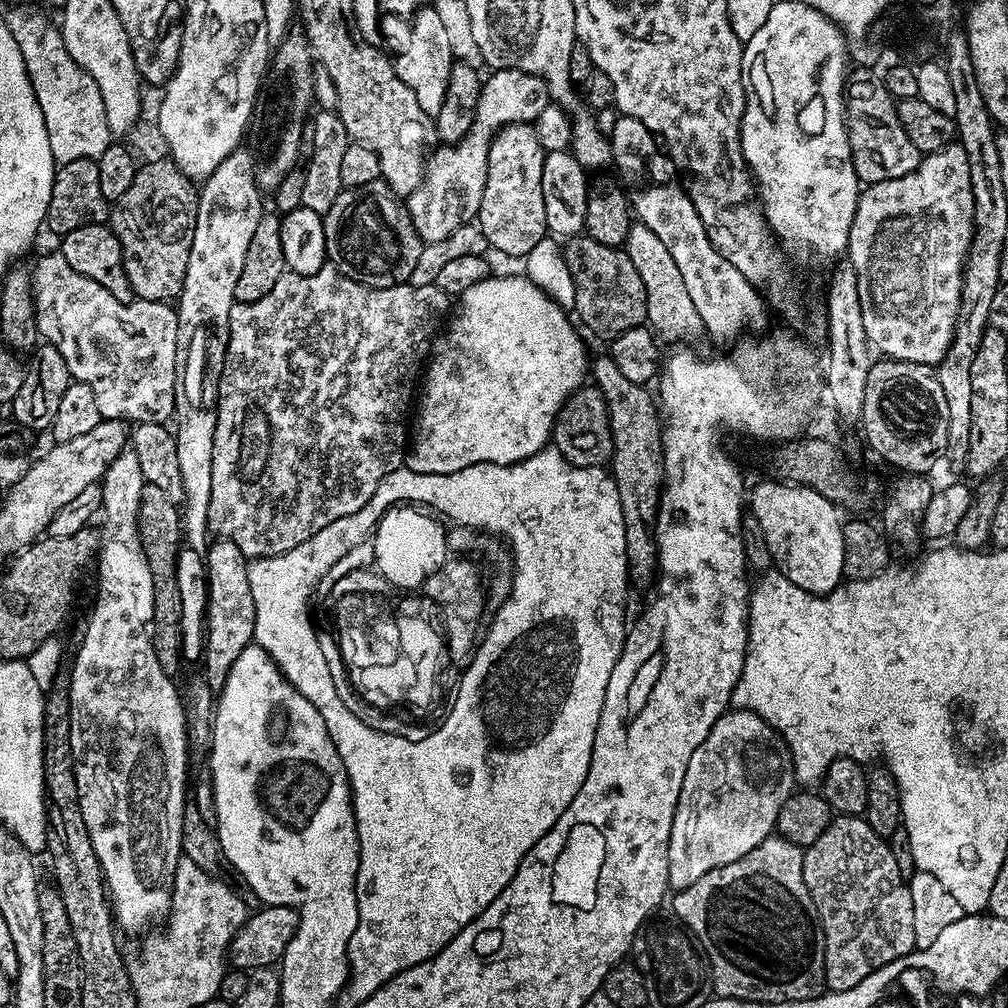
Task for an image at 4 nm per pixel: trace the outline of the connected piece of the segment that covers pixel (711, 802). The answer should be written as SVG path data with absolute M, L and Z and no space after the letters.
M745 708L722 713L714 722L710 734L706 734L702 746L694 750L686 766L686 778L682 778L682 790L678 794L668 843L669 889L690 886L698 882L702 874L710 874L710 870L726 866L742 858L742 854L750 854L758 842L773 835L778 810L782 810L782 802L786 802L793 791L792 755L780 733L758 714Z

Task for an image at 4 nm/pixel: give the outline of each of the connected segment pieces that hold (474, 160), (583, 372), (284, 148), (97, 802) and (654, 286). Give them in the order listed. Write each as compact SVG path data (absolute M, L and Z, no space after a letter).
M498 68L491 73L492 77L483 81L476 107L476 117L466 135L455 144L444 144L440 146L433 156L427 157L424 165L424 181L418 185L406 198L408 216L412 219L412 225L417 234L420 235L424 244L442 242L458 225L472 222L477 219L482 202L482 190L486 186L486 170L488 169L488 155L492 139L496 137L501 128L507 124L527 124L535 122L538 114L550 103L548 88L544 79L535 76L532 72L523 72L517 68Z
M490 274L482 282L470 286L470 290L464 292L462 299L457 304L460 305L456 308L456 317L452 321L450 321L451 319L447 321L447 324L449 323L448 333L445 334L444 341L442 341L442 336L431 353L430 363L423 369L423 372L425 371L424 389L421 392L419 389L418 403L414 408L416 432L414 428L403 463L403 467L414 470L418 474L430 474L433 477L448 472L460 472L466 466L474 466L475 464L516 464L519 460L525 460L536 452L542 451L551 441L552 427L556 421L556 415L560 413L560 407L568 401L569 396L577 388L585 383L590 372L590 355L588 356L587 350L584 349L583 338L572 329L572 324L568 321L569 313L552 299L546 298L543 290L526 275L496 276L496 274Z
M289 30L271 53L246 133L247 139L252 139L250 151L256 161L256 185L265 193L272 194L297 167L296 159L301 159L303 128L309 123L314 108L314 70L314 57L307 36L303 31Z
M125 450L125 451L122 451L122 452L119 452L119 453L118 453L118 455L117 455L117 456L116 456L116 457L115 457L115 458L114 458L114 462L110 462L110 466L109 466L109 467L108 467L108 469L107 469L107 470L105 470L105 472L104 472L104 475L103 475L103 477L102 477L102 483L101 483L101 484L100 484L100 489L101 489L101 490L102 490L102 517L103 517L103 516L104 516L104 520L105 520L105 522L106 522L106 523L108 523L108 533L106 533L106 534L105 534L105 533L103 533L103 536L102 536L102 543L101 543L101 545L100 545L100 547L99 547L99 549L98 549L98 564L99 564L99 560L100 560L100 593L98 593L98 594L97 594L97 596L96 596L96 605L94 605L94 606L93 606L93 608L92 608L92 617L90 617L90 618L89 618L89 620L88 620L88 629L86 629L86 630L85 630L85 632L84 632L84 641L82 641L82 642L81 642L81 644L80 644L80 649L78 649L78 650L77 650L77 652L76 652L76 661L74 661L74 662L73 662L73 664L72 664L72 681L70 681L70 682L68 682L68 681L67 681L67 684L66 684L66 687L67 687L67 690L68 690L68 701L69 701L69 702L70 702L70 746L71 746L71 747L72 747L72 757L73 757L73 758L74 758L74 762L75 762L75 763L76 763L76 781L77 781L77 782L78 782L78 802L79 802L79 803L80 803L80 805L81 805L81 806L82 806L82 818L83 818L83 820L85 820L85 821L86 821L86 830L87 830L87 831L88 831L88 833L89 833L89 834L90 834L90 842L91 842L91 843L92 843L92 845L93 845L93 846L94 846L94 854L95 854L95 855L96 855L96 857L97 857L97 858L98 858L98 862L99 862L99 863L100 863L100 869L102 869L102 870L103 870L103 871L104 871L104 882L105 882L105 885L106 885L106 892L107 892L107 894L108 894L108 896L109 896L109 897L110 897L110 904L111 904L111 906L112 906L112 908L113 908L113 909L114 909L114 920L115 920L115 923L116 923L116 924L117 924L117 925L119 925L119 927L120 927L120 928L121 928L121 929L123 929L123 931L124 931L124 928L125 928L125 930L126 930L126 931L128 931L128 932L140 932L140 931L141 931L141 932L140 932L140 933L143 933L143 932L144 932L144 931L145 931L145 930L148 930L148 929L144 929L144 930L143 930L143 928L148 928L148 927L150 927L150 926L151 926L151 924L152 924L152 923L154 923L154 922L155 922L155 920L160 920L160 921L163 921L163 920L164 920L164 919L165 919L165 917L167 917L167 915L168 915L168 909L169 909L169 908L171 908L171 907L172 907L172 887L173 887L173 886L174 886L174 874L175 874L175 873L176 873L176 867L177 867L177 866L178 866L178 862L179 862L179 861L180 861L180 858L181 858L181 855L182 855L182 853L181 853L181 848L182 848L182 846L183 846L183 812L184 812L184 807L185 807L185 805L186 805L186 799L184 799L184 787L186 787L186 786L187 786L187 784L188 784L188 762L189 762L189 763L190 763L190 753L189 753L189 741L188 741L188 725L187 725L187 723L186 723L186 704L185 704L185 701L184 701L184 700L183 700L183 699L182 699L182 692L181 692L181 689L180 689L180 692L179 692L179 690L178 690L178 689L176 689L176 684L175 684L175 683L176 683L176 682L177 682L177 681L176 681L176 680L175 680L175 679L173 679L173 677L170 677L170 676L168 676L168 675L167 675L167 674L166 674L166 673L165 673L165 672L164 672L164 671L163 671L163 670L162 670L162 666L161 666L161 665L160 665L160 663L159 663L159 662L158 662L158 658L157 658L157 657L156 657L156 646L155 646L155 643L154 643L154 640L153 640L153 637L152 637L152 636L151 636L151 635L150 635L150 625L151 625L151 624L152 624L152 623L153 623L153 620L154 620L154 617L155 617L155 614L156 614L156 587L155 587L155 586L154 586L154 578L153 578L153 577L152 577L152 575L151 575L151 574L150 574L150 562L149 562L149 561L148 561L148 559L147 559L147 558L146 558L146 550L145 550L145 549L144 549L144 547L143 547L143 546L142 546L142 542L141 542L141 541L140 541L140 530L139 530L139 527L138 527L138 525L139 525L139 523L140 523L140 503L141 503L141 502L142 502L142 490L143 490L143 489L144 489L144 485L145 485L145 483L146 483L146 481L145 481L145 479L144 479L144 475L143 475L143 474L142 474L142 465L140 465L140 464L139 464L139 462L138 462L138 454L134 454L134 453L133 453L133 452L131 452L131 450Z
M633 223L626 251L630 262L638 266L642 286L646 286L647 323L657 337L664 342L692 342L688 340L703 337L705 330L702 317L698 315L698 310L694 310L694 302L690 302L690 293L686 291L686 281L678 271L678 265L674 263L670 250L666 250L666 245L658 239L658 234L654 234L654 230L650 230L645 224Z

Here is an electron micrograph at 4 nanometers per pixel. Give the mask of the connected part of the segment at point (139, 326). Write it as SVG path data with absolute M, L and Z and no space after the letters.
M52 250L49 256L42 257L37 262L36 268L31 269L31 274L32 293L36 299L36 329L40 331L41 337L47 343L56 347L58 354L62 354L62 358L66 358L66 366L70 370L73 381L89 384L94 390L94 402L98 402L98 410L103 419L122 420L136 424L159 424L165 419L163 416L171 417L175 413L175 335L180 325L180 317L177 309L171 303L139 298L125 302L114 298L114 294L110 294L110 290L98 286L98 282L94 282L94 278L86 278L86 274L78 274L78 270L74 270L74 266L70 266L70 262L66 262L66 258L58 250Z

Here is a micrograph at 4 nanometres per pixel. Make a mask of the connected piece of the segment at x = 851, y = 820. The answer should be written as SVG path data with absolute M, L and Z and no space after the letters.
M837 815L822 830L818 842L804 849L804 881L810 890L824 932L824 982L829 993L850 990L874 970L886 966L916 948L914 902L910 902L907 879L898 872L888 840L870 830L863 815Z

